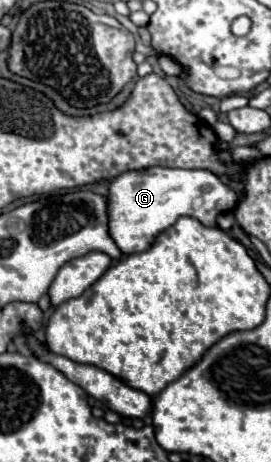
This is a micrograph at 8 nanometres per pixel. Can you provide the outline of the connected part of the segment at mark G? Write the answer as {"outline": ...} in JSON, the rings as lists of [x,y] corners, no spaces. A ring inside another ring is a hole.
{"outline":[[[149,167],[143,171],[127,171],[111,181],[107,197],[109,233],[125,255],[149,249],[155,237],[183,215],[195,217],[207,227],[215,227],[217,217],[237,205],[237,193],[207,169]]]}

